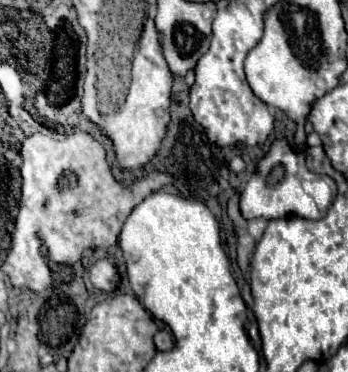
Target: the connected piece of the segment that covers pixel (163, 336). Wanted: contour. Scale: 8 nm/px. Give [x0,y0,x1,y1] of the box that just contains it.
[154,331,174,351]

